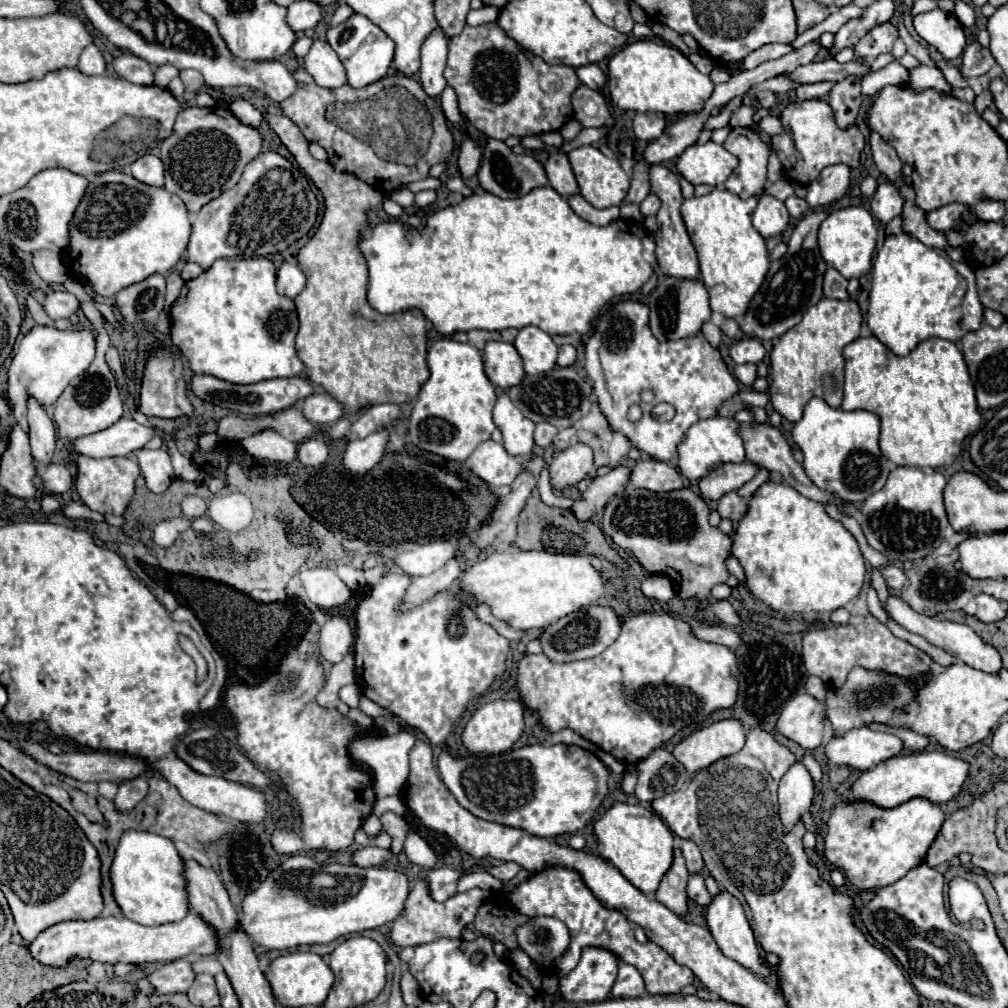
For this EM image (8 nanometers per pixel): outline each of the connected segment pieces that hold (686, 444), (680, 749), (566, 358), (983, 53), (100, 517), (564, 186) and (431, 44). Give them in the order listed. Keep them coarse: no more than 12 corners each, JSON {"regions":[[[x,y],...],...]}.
{"regions":[[[732,418],[698,420],[678,444],[678,468],[700,480],[744,462]],[[718,720],[682,738],[672,752],[692,776],[738,752],[740,720]],[[558,346],[558,366],[576,362],[574,346]],[[978,42],[966,46],[960,74],[978,78],[996,60]],[[81,502],[62,505],[62,511],[72,519],[87,518],[105,522],[103,514],[92,511]],[[550,154],[544,168],[560,196],[578,192],[566,154]],[[430,32],[420,48],[420,82],[428,96],[446,88],[448,36]]]}

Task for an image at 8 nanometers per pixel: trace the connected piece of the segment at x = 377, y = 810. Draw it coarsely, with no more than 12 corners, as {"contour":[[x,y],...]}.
{"contour":[[386,796],[376,800],[372,814],[406,808],[400,796]]}

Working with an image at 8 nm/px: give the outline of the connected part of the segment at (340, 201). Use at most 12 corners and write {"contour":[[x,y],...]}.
{"contour":[[262,116],[324,196],[298,252],[296,350],[348,414],[416,400],[424,314],[366,300],[382,192]]}

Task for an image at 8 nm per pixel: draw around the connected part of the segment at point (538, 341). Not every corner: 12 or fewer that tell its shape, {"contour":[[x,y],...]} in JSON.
{"contour":[[526,326],[514,338],[526,374],[556,366],[548,332]]}

